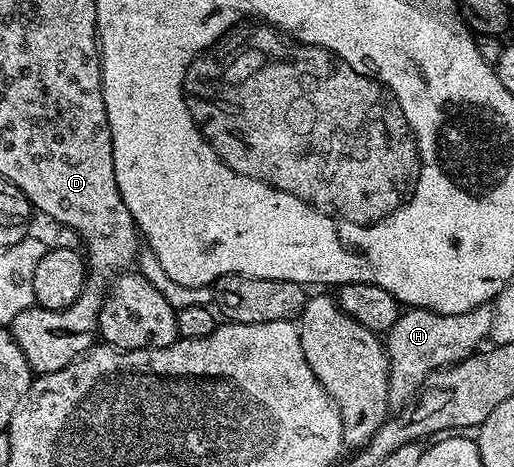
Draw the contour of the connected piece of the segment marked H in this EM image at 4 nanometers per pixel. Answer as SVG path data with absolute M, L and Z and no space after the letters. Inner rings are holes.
M493 305L477 306L459 314L438 314L434 310L406 308L399 313L396 324L384 335L387 360L388 396L391 407L401 408L413 403L417 393L430 381L431 374L455 362L463 362L483 345L496 313Z

